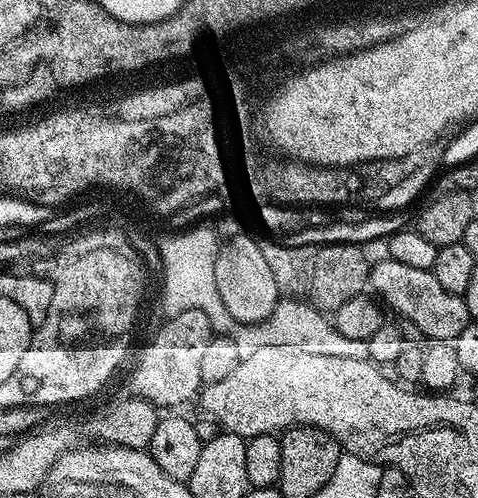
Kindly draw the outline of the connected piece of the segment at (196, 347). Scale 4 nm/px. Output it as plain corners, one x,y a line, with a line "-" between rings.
184,310
179,316
171,316
170,327
162,331
162,335
154,340
154,345
146,352
145,359
142,360
141,368
134,381
134,395
142,396
148,402
151,400
161,401
166,410
174,410
177,404
189,405
190,394
194,392
194,387
203,387
200,378
202,355
208,347
208,342
212,338
210,320
200,310

